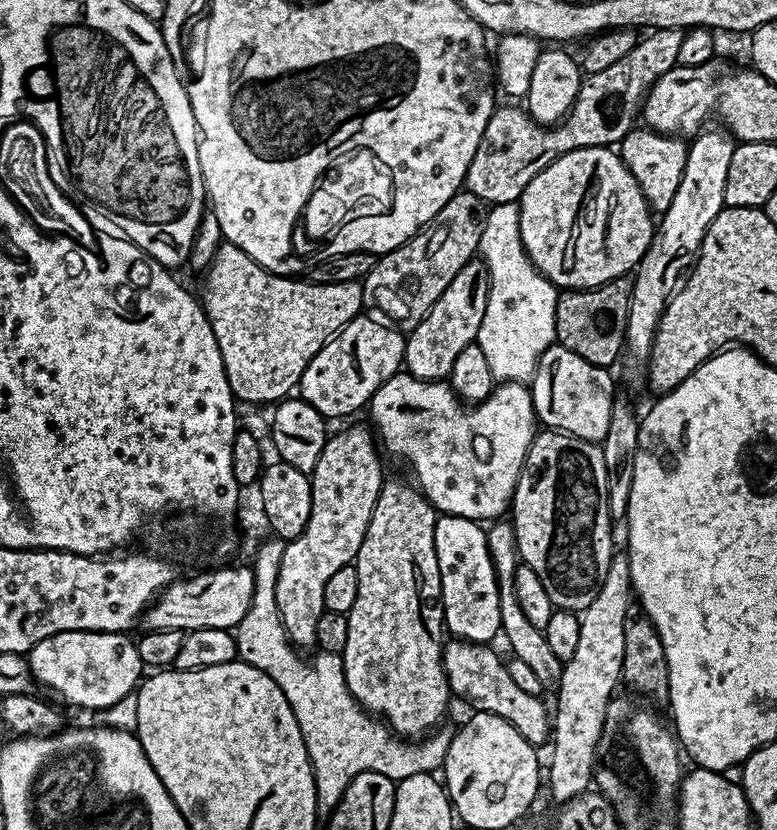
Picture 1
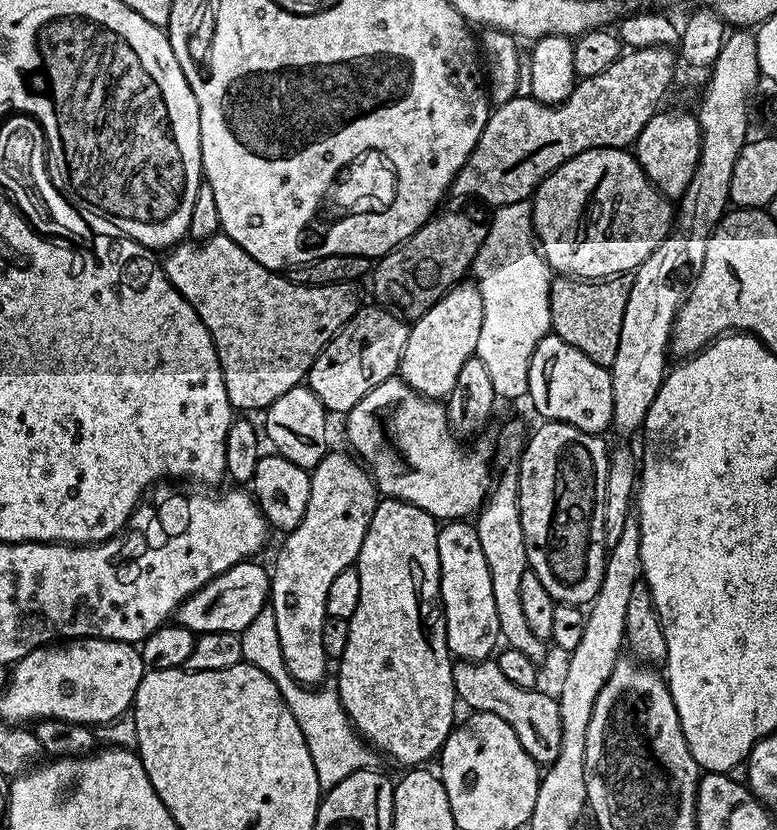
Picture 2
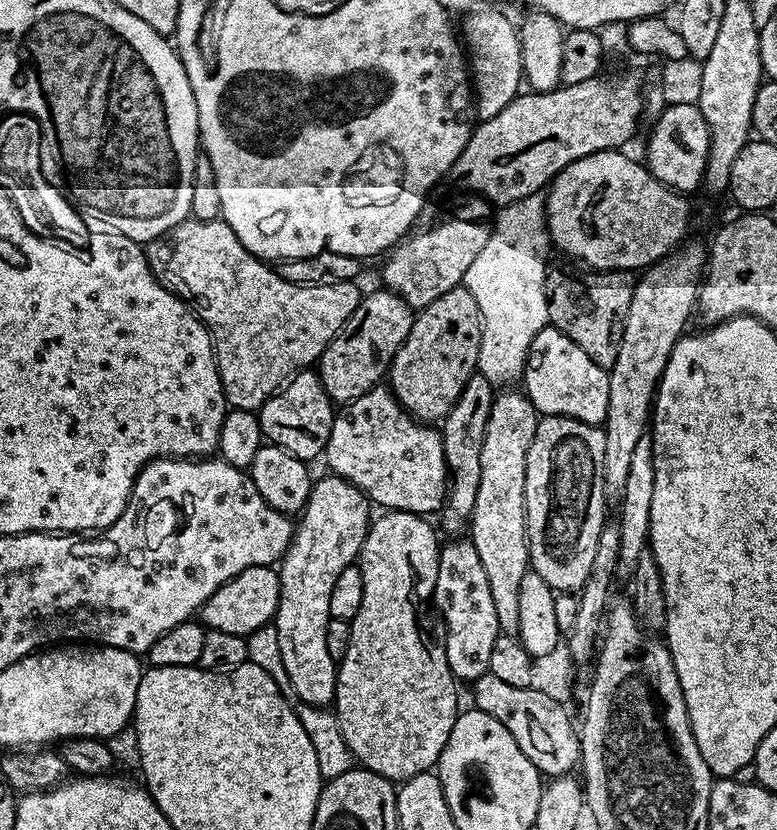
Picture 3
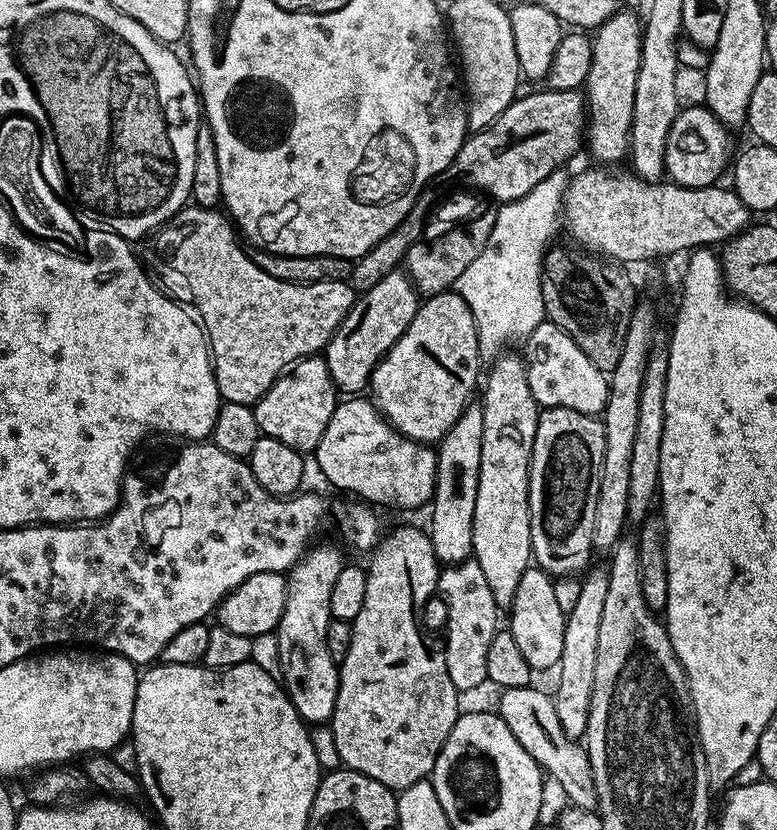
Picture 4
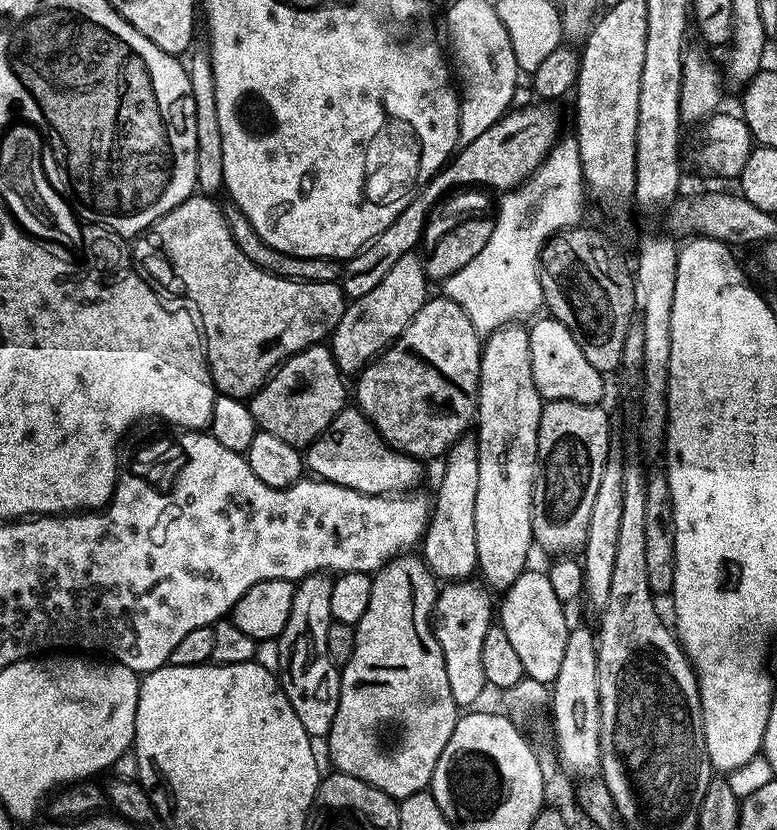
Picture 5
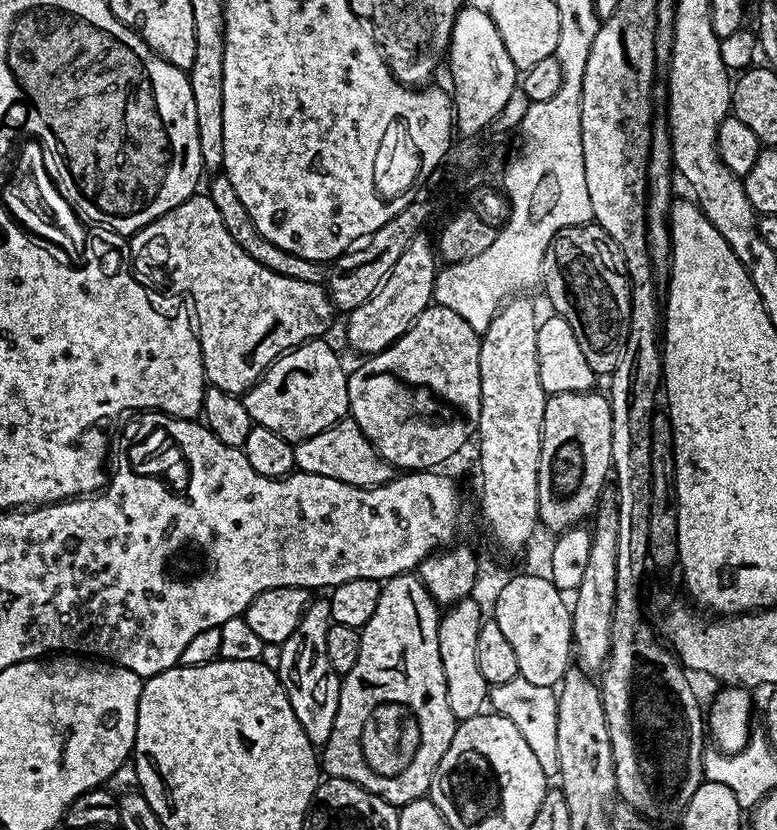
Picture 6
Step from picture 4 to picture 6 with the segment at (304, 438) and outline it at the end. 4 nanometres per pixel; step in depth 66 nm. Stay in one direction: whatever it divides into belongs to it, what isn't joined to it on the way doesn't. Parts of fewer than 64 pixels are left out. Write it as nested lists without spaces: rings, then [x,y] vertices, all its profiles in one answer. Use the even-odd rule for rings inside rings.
[[[317,338],[299,344],[289,352],[278,357],[263,376],[243,393],[242,399],[246,406],[246,414],[250,414],[253,425],[266,430],[274,430],[282,438],[299,442],[306,438],[314,438],[314,434],[322,434],[330,426],[349,415],[348,410],[348,372],[340,361],[340,356],[327,344],[327,339]]]

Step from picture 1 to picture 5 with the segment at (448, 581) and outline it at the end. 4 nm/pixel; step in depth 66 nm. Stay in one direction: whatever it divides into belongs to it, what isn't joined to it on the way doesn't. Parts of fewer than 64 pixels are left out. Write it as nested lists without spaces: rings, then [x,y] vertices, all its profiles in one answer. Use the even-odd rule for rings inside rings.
[[[475,579],[453,580],[439,589],[434,609],[434,631],[436,641],[442,646],[442,654],[446,662],[446,679],[450,681],[450,694],[454,694],[457,706],[472,706],[483,692],[486,692],[486,674],[482,671],[482,641],[486,639],[486,630],[494,626],[493,593],[483,583]]]

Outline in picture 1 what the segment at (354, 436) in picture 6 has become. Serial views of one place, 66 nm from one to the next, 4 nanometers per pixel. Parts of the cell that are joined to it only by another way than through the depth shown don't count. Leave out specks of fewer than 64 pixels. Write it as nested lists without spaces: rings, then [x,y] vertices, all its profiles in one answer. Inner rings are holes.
[[[407,370],[396,372],[372,395],[372,424],[383,451],[401,456],[412,467],[414,483],[437,513],[477,522],[496,522],[512,507],[512,495],[520,477],[526,454],[538,435],[536,411],[528,384],[497,383],[481,404],[466,409],[465,401],[452,391],[451,384],[420,380]]]

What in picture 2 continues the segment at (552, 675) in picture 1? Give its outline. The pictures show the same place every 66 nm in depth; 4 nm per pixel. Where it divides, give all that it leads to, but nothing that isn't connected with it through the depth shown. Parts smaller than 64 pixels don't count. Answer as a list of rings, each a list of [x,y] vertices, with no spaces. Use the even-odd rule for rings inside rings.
[[[515,467],[508,468],[495,477],[492,491],[474,520],[478,542],[482,542],[482,554],[486,554],[486,566],[490,566],[490,583],[494,586],[494,607],[498,610],[500,640],[507,647],[526,654],[538,666],[543,665],[549,645],[530,630],[522,611],[522,574],[530,571],[526,542],[520,521],[520,473]]]

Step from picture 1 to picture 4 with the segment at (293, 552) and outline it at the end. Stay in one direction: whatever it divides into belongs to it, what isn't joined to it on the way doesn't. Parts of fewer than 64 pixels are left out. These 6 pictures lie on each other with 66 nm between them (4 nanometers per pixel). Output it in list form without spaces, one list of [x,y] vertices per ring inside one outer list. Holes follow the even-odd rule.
[[[312,546],[287,573],[286,610],[282,610],[280,625],[276,627],[276,641],[280,651],[282,687],[288,693],[294,710],[309,726],[324,726],[331,721],[340,685],[339,667],[326,650],[326,630],[332,621],[330,593],[344,568],[346,557],[336,548]]]

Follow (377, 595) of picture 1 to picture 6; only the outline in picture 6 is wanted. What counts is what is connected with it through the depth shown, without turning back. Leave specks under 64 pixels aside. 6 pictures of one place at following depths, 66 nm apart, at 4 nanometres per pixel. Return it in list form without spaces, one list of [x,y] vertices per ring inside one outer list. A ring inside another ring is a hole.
[[[419,575],[391,576],[381,583],[378,606],[370,614],[370,622],[359,629],[358,662],[354,662],[354,670],[343,673],[340,682],[334,730],[330,730],[330,738],[322,746],[322,768],[328,776],[346,778],[397,806],[429,795],[436,768],[458,723],[446,699],[446,674],[442,674],[442,658],[438,654],[441,615]]]

